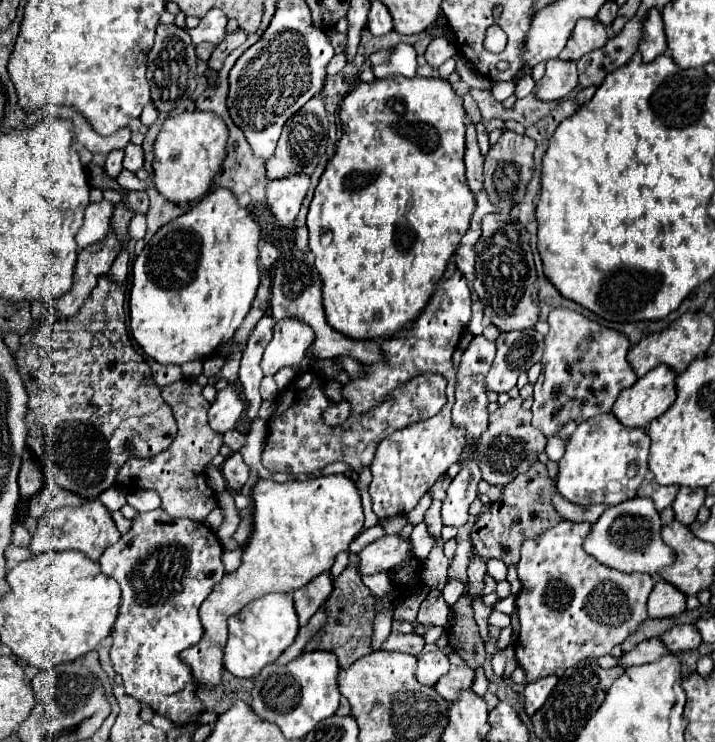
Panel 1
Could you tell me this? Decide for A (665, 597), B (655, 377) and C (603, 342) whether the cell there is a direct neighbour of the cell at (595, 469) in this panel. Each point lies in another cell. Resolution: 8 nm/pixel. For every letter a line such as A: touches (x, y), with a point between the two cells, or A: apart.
A: apart
B: touches (625, 425)
C: touches (585, 421)

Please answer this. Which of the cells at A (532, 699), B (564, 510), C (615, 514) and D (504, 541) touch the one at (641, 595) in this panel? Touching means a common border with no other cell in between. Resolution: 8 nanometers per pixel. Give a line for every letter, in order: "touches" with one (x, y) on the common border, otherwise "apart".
A: touches (540, 677)
B: touches (577, 522)
C: touches (607, 565)
D: touches (534, 538)

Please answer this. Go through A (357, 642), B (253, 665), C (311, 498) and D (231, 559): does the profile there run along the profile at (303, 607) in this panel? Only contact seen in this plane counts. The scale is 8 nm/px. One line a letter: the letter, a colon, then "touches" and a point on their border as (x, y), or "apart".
A: touches (331, 591)
B: touches (295, 609)
C: touches (310, 581)
D: apart

